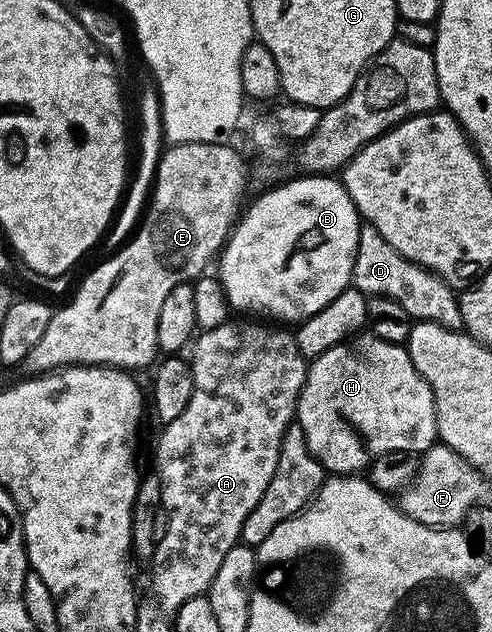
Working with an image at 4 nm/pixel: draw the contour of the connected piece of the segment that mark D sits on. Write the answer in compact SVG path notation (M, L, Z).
M365 224L361 228L352 285L367 298L385 297L394 299L394 303L402 303L402 307L410 311L413 322L429 321L459 331L464 328L457 290L449 287L436 273L398 255L398 251L394 251L394 247L390 247L390 243L378 235L373 225Z

